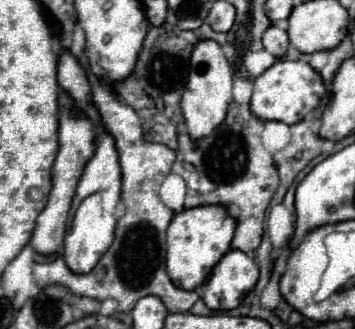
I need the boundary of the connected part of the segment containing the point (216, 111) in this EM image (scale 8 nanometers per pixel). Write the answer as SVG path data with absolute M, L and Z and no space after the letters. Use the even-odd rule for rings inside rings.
M202 39L194 43L190 61L192 65L188 75L188 85L182 95L182 115L184 115L190 137L202 139L206 137L206 133L212 133L222 123L222 117L226 117L226 109L232 101L234 67L226 61L222 47L212 39Z

